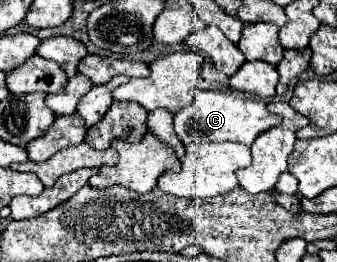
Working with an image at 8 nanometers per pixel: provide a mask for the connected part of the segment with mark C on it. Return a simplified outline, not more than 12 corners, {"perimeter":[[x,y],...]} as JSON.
{"perimeter":[[199,91],[175,113],[193,141],[251,145],[279,125],[261,99]]}

